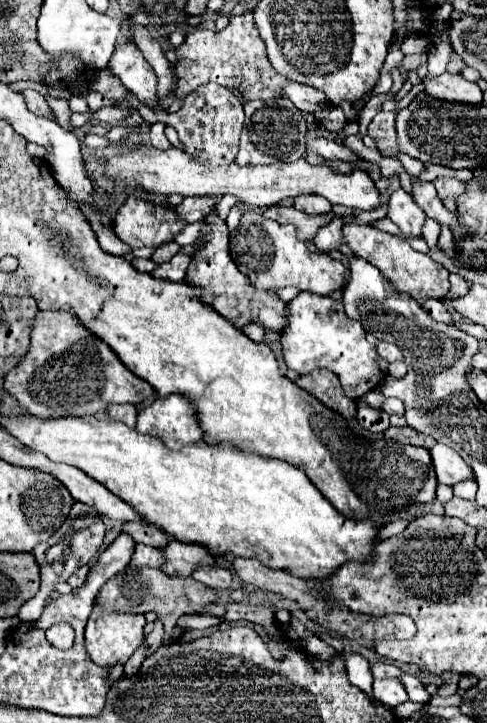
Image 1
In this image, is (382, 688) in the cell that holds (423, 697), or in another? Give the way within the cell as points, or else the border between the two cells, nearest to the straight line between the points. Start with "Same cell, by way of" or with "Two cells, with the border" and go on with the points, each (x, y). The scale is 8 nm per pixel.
Two cells, with the border (399, 678), (399, 681), (401, 681), (403, 687), (406, 689), (408, 700)

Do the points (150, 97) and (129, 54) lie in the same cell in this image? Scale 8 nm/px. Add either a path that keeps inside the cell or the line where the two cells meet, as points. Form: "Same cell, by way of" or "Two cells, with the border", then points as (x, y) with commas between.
Same cell, by way of (146, 94), (138, 63)

